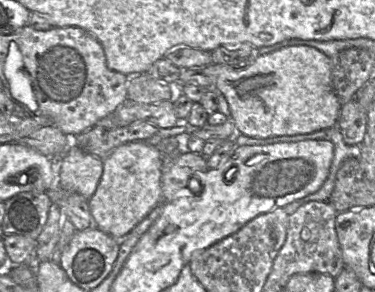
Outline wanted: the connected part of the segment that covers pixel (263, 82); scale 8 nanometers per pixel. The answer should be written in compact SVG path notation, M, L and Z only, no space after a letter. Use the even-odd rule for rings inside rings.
M291 46L259 55L246 68L231 68L211 63L215 90L222 93L230 107L230 118L237 133L255 138L291 136L327 130L338 123L340 101L334 91L331 77L331 58L309 46Z

